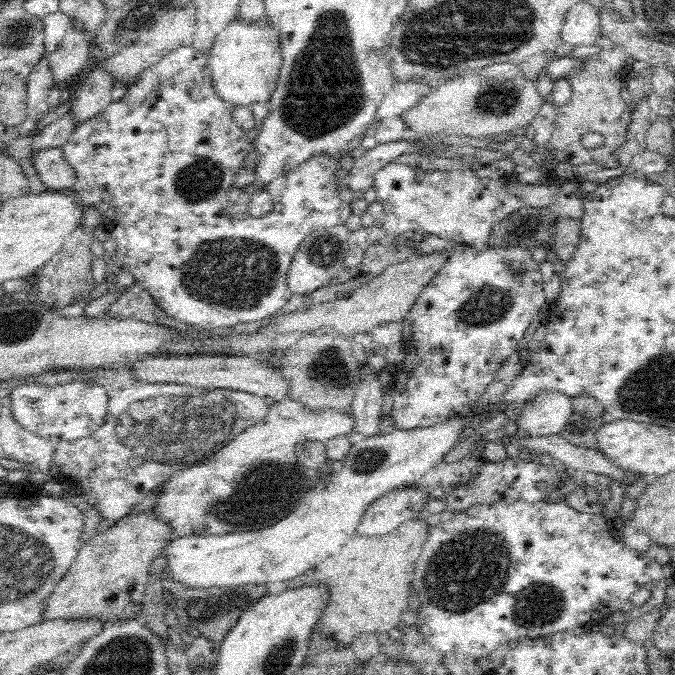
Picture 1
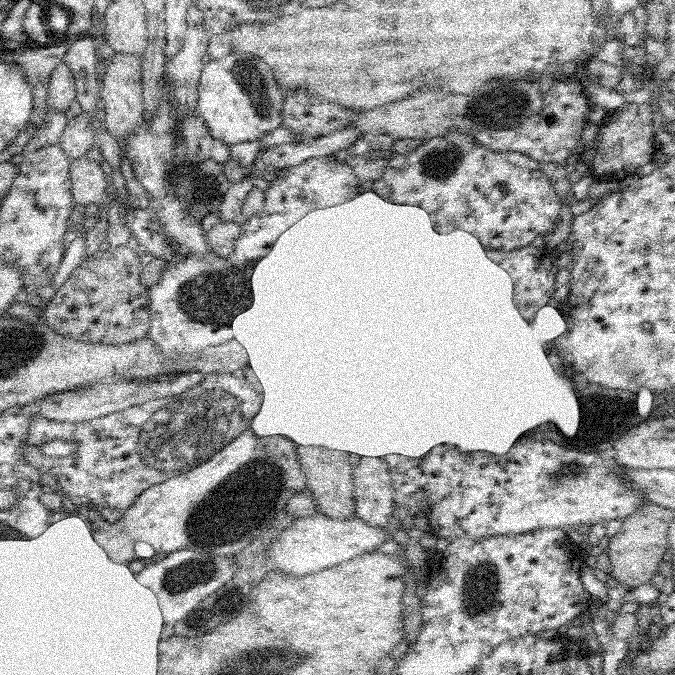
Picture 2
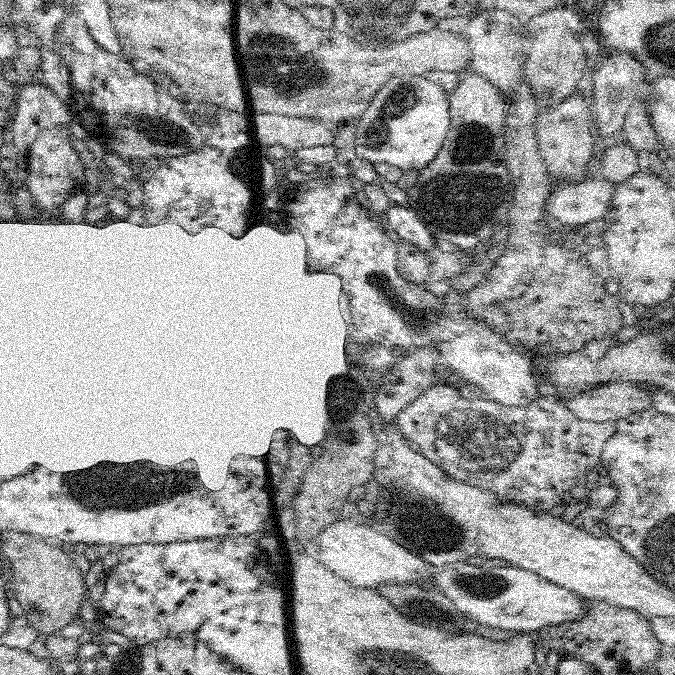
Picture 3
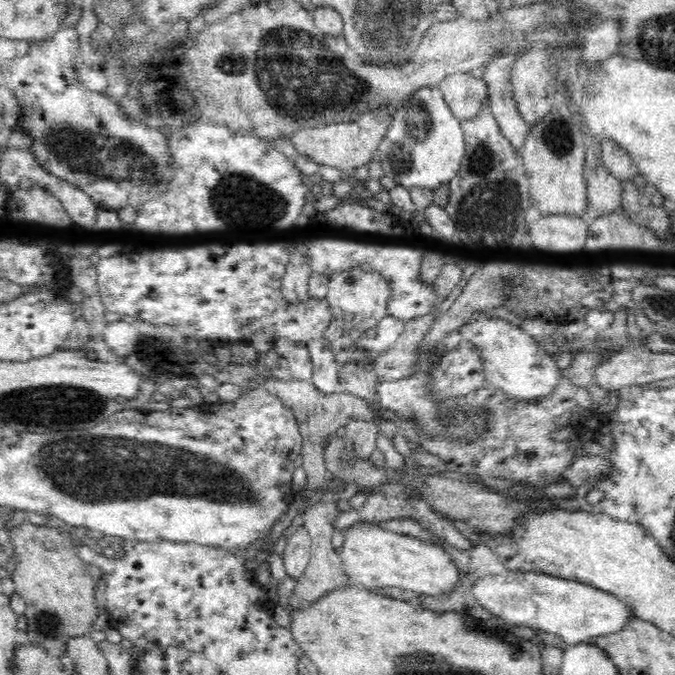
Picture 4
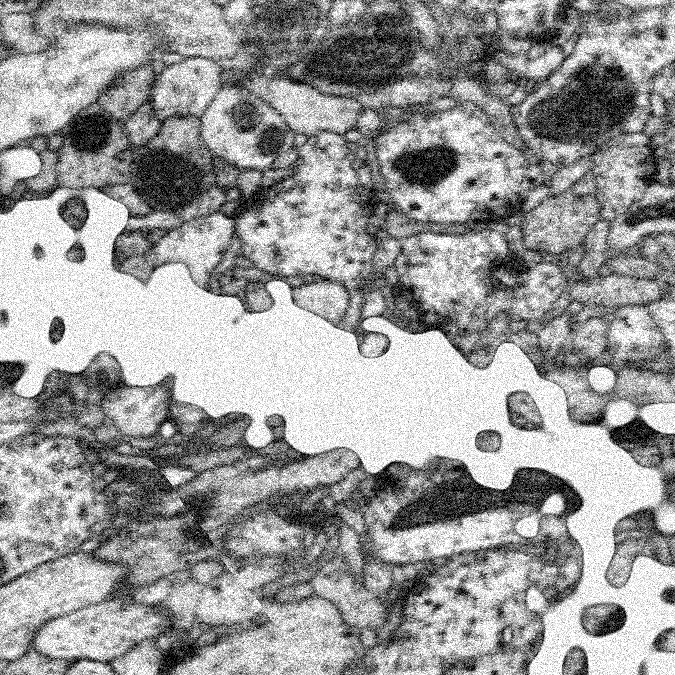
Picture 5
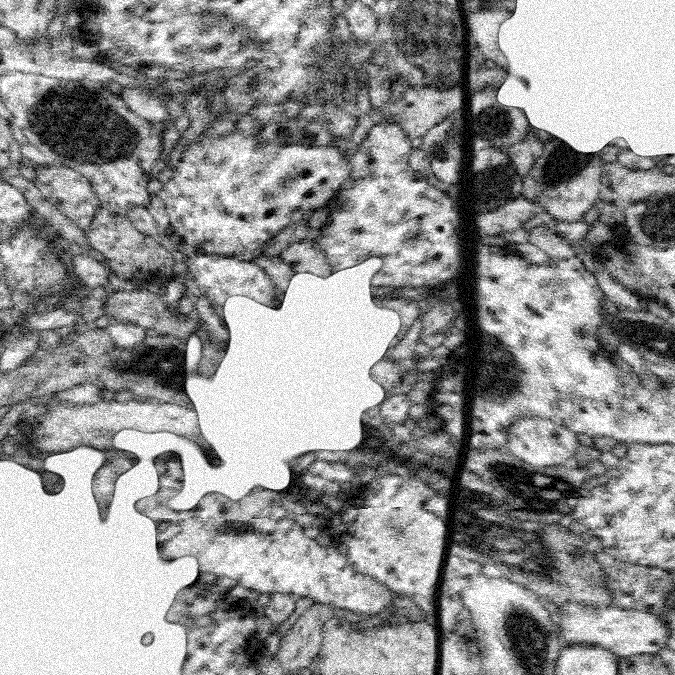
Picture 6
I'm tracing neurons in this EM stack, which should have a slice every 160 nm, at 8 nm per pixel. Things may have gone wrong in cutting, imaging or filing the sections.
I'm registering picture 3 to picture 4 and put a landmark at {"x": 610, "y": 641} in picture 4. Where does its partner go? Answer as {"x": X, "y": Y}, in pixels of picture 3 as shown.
{"x": 596, "y": 642}

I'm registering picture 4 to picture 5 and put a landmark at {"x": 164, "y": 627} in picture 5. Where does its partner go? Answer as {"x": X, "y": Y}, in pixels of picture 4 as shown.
{"x": 519, "y": 612}

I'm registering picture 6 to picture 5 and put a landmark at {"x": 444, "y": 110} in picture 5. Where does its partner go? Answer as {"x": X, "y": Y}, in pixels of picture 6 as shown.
{"x": 250, "y": 121}

